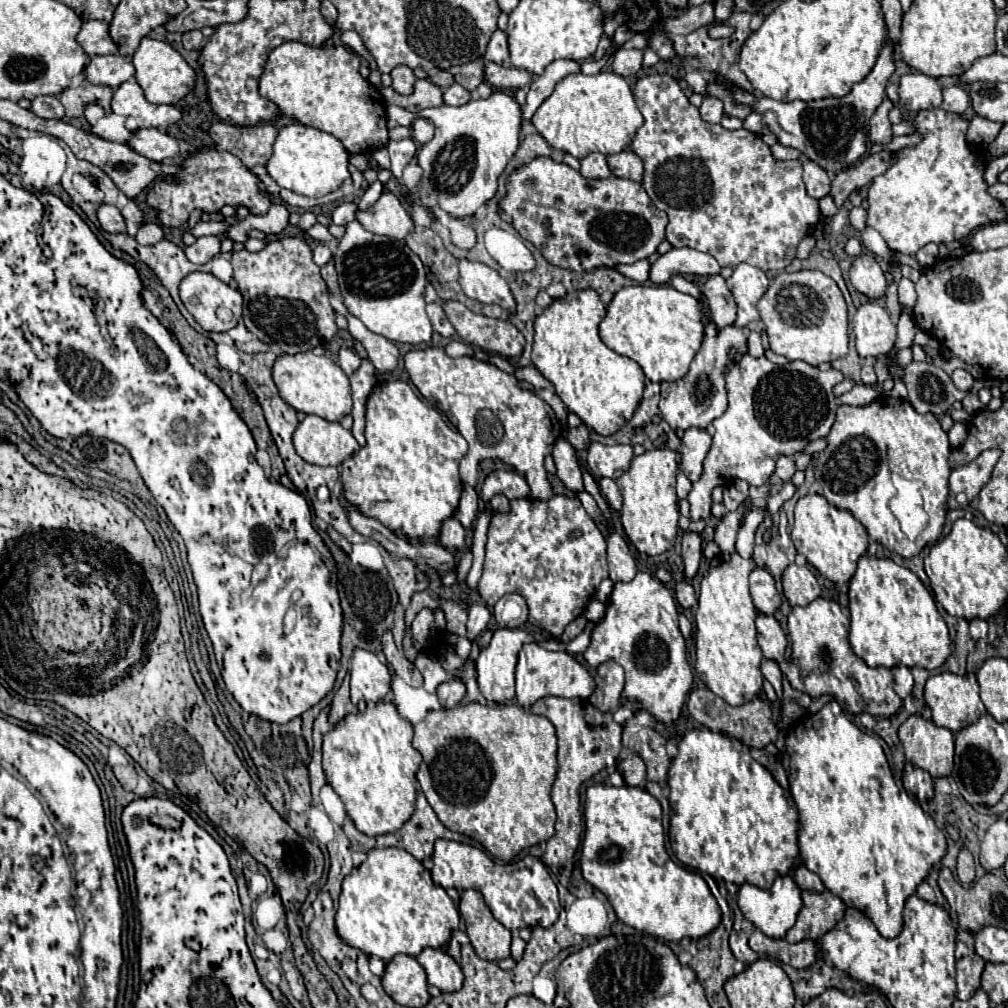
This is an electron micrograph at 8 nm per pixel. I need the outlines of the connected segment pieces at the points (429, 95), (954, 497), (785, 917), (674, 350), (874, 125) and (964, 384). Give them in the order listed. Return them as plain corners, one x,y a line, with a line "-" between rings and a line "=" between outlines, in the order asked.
377,70
370,73
368,80
378,88
378,92
384,96
386,104
396,104
410,112
420,112
424,108
444,104
442,90
432,80
416,80
414,92
410,96
398,96
390,86
382,86
381,74
=
986,450
970,464
964,464
952,470
947,501
949,510
965,509
969,506
972,498
976,498
978,492
990,480
990,474
994,464
998,462
998,456
1000,456
998,450
=
780,876
768,890
762,890
752,884
742,884
738,890
738,906
740,906
742,914
758,930
762,930
766,936
778,940
778,938
786,936
786,932
794,926
798,912
802,910
802,890
792,880
792,876
=
666,284
620,288
608,304
606,318
600,324
602,342
614,352
638,362
646,378
656,383
680,380
688,372
688,366
702,344
702,336
704,324
698,300
=
884,98
884,102
876,108
874,116
868,122
868,138
870,138
870,142
884,144
884,142
892,140
892,132
890,132
892,124
888,122
888,112
892,110
892,106
894,104
890,102
890,98
=
954,370
954,374
952,374
952,382
956,384
956,388
958,388
958,390
968,392
968,390
972,390
974,378
972,378
972,374
970,374
970,372
966,372
966,370

